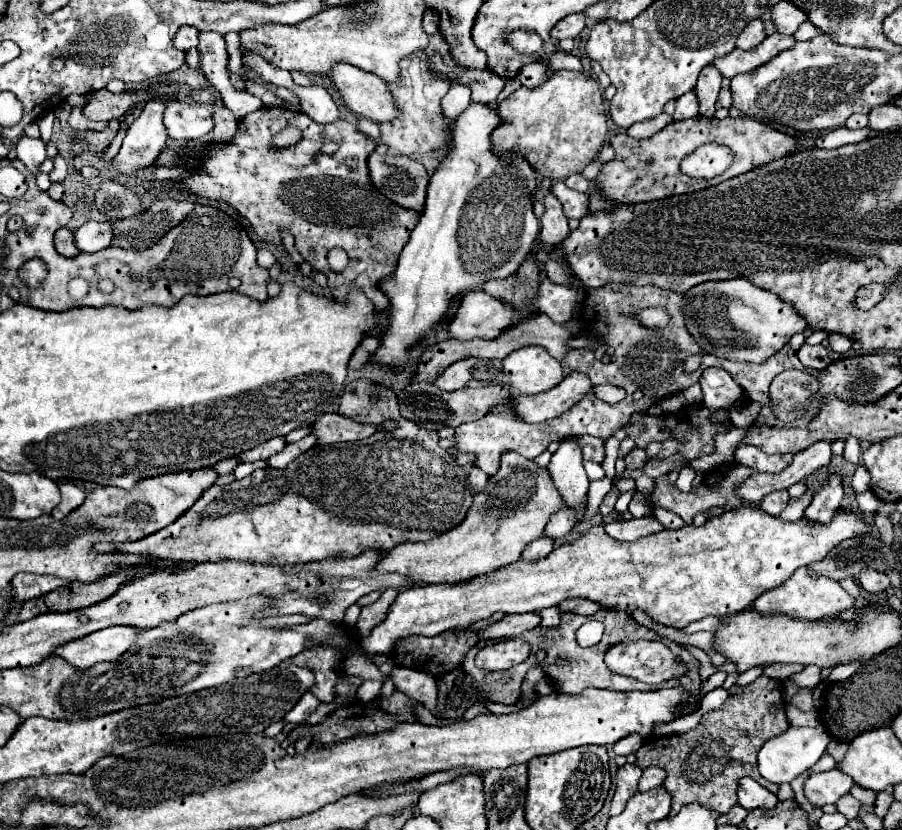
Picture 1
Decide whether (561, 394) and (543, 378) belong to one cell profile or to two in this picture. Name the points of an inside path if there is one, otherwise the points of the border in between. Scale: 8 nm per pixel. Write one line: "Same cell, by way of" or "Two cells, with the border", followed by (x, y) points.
Two cells, with the border (515, 394), (535, 395), (536, 393), (549, 391), (552, 387), (559, 385), (565, 376)

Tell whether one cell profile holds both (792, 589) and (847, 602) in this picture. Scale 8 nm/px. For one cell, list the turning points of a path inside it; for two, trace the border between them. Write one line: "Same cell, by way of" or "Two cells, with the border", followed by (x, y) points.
Same cell, by way of (797, 597), (822, 604)

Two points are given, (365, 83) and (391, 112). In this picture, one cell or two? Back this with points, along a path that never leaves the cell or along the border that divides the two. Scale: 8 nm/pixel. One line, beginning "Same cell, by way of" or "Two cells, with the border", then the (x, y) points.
Same cell, by way of (380, 97)

